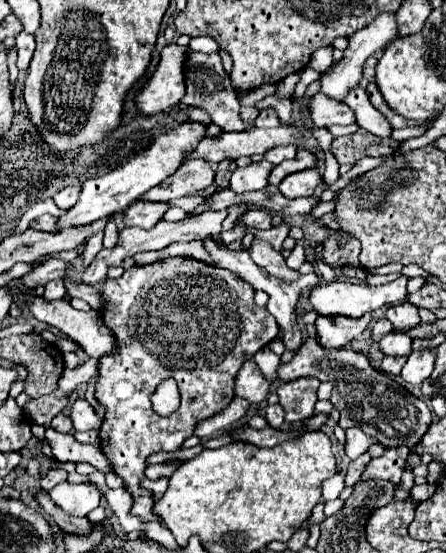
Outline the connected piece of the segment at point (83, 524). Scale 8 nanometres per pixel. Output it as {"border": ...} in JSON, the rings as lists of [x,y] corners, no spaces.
{"border":[[[37,493],[35,499],[41,503],[41,507],[53,517],[53,521],[65,531],[65,533],[71,533],[71,535],[89,535],[93,531],[93,525],[91,521],[85,517],[85,519],[79,519],[79,517],[71,517],[67,515],[65,511],[59,511],[59,507],[55,507],[55,503],[51,503],[49,495],[47,493]]]}

